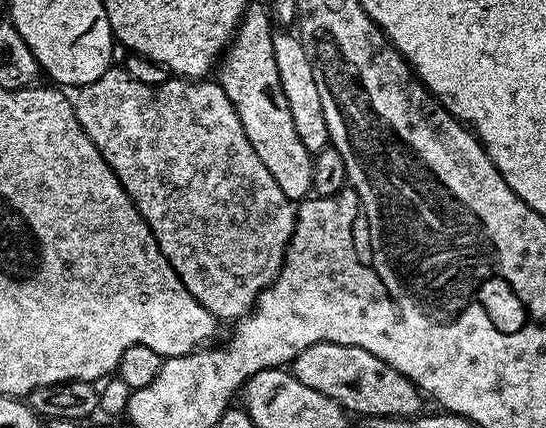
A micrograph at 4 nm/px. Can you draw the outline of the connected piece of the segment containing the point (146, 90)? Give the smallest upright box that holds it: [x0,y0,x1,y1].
[73,67,296,319]

